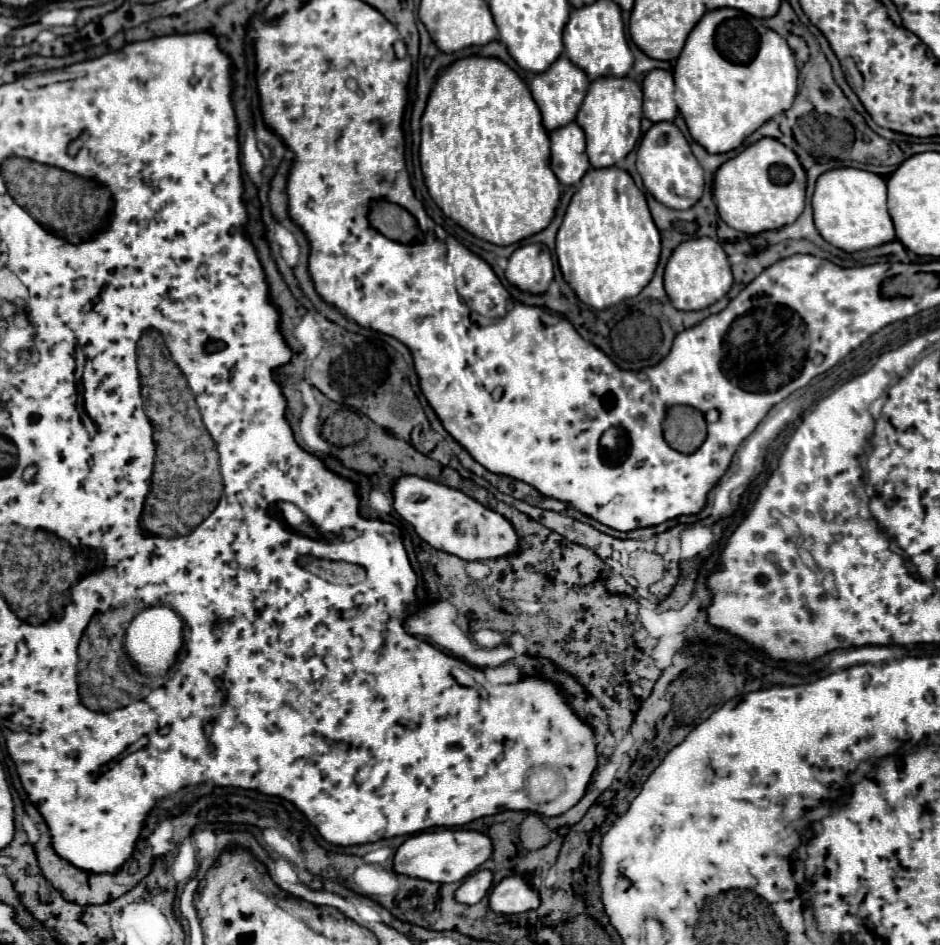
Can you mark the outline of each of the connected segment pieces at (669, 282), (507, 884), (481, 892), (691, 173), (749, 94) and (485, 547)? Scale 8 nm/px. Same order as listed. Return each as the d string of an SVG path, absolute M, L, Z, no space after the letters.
M701 237L699 241L683 241L671 255L665 267L665 293L679 311L699 311L707 309L721 297L729 293L733 285L731 267L727 261L727 253L719 245L719 241Z
M519 875L503 879L489 893L489 909L499 915L523 913L535 907L539 907L539 895Z
M475 871L469 877L465 877L465 881L459 885L459 889L455 891L455 901L475 905L487 895L491 885L493 885L491 871Z
M655 123L641 139L637 149L637 171L645 189L669 209L689 209L703 195L703 169L691 153L683 133L673 123Z
M737 9L703 15L687 37L673 77L677 107L693 141L713 155L737 149L763 123L787 111L797 95L797 67L787 41Z
M401 475L393 481L393 507L407 523L413 525L415 533L425 543L429 543L431 547L435 547L439 551L457 555L465 561L503 557L503 553L511 553L511 549L515 549L515 529L511 529L511 523L503 515L483 507L479 501L467 497L465 493L461 493L457 489L451 489L451 487L445 487L441 483L421 479L417 475Z

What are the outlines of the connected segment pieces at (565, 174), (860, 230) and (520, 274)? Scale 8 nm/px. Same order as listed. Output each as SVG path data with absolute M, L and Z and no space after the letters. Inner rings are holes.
M571 123L555 129L551 137L551 169L563 185L577 185L589 171L585 153L585 135L579 125Z
M833 169L817 179L813 193L815 227L833 247L855 253L895 241L895 229L887 207L887 182L884 177L863 169Z
M523 245L509 257L507 281L525 293L545 293L553 281L553 259L545 245Z

